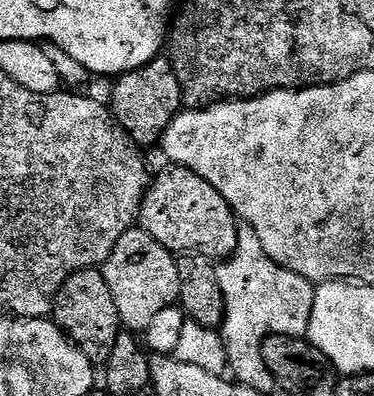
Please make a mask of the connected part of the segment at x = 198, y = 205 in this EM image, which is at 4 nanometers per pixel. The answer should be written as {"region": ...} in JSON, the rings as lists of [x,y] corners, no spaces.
{"region":[[[171,165],[168,168],[168,171],[156,174],[152,178],[150,187],[143,195],[143,203],[139,207],[138,226],[145,233],[149,233],[149,237],[165,245],[169,252],[206,255],[212,261],[222,261],[230,257],[237,249],[241,223],[225,201],[225,197],[221,197],[221,193],[217,193],[217,189],[213,189],[213,185],[205,181],[205,177],[197,177],[197,173],[193,173],[188,167]]]}

